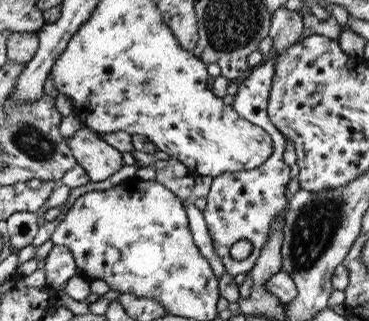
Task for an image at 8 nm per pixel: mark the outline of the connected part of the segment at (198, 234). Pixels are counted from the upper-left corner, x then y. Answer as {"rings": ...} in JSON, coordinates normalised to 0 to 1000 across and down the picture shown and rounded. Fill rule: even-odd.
{"rings":[[[518,611],[493,623],[509,667],[520,738],[526,741],[528,760],[542,773],[542,788],[566,813],[580,850],[596,869],[610,854],[612,835],[580,776],[580,760],[550,664],[528,642],[526,620],[528,614]]]}

